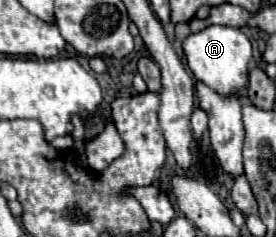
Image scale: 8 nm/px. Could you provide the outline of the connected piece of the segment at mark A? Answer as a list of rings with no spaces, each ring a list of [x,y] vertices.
[[[207,26],[201,32],[189,34],[183,40],[183,52],[187,58],[187,66],[191,62],[191,72],[205,86],[213,88],[219,94],[241,92],[247,86],[247,72],[251,62],[251,42],[249,38],[233,26]]]

